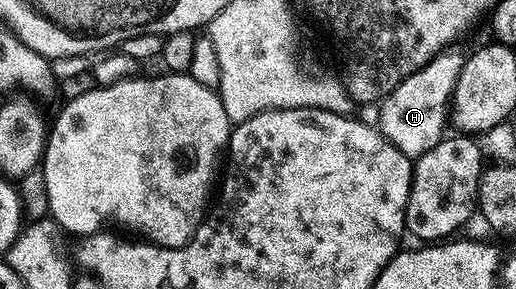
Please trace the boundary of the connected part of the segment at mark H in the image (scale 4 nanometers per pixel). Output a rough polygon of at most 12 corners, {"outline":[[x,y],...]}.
{"outline":[[432,57],[379,102],[379,132],[422,157],[447,129],[466,59]]}

